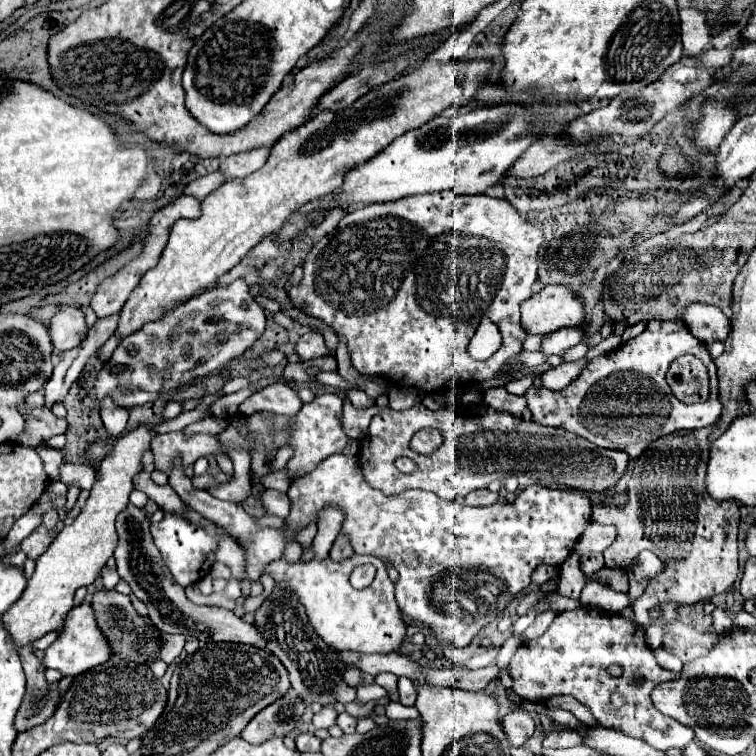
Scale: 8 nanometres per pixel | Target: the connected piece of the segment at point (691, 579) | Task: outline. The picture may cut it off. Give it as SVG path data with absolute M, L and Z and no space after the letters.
M725 413L715 425L675 431L653 441L633 461L633 475L627 485L629 501L619 509L593 509L595 523L613 525L617 529L613 545L603 553L607 567L613 567L613 559L623 557L623 551L629 551L629 547L637 551L651 549L667 563L667 569L659 573L657 583L649 583L643 597L635 601L637 623L641 623L641 611L651 607L651 597L655 603L673 601L677 607L693 607L699 601L727 591L737 579L739 507L731 501L711 499L705 489L709 443L723 435L735 417L737 413Z

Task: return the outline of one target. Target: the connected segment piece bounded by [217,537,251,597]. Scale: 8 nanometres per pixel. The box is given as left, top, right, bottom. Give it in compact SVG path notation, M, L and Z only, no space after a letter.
M223 537L221 543L219 543L219 551L217 551L217 561L227 565L231 569L231 575L235 579L239 579L241 587L243 587L243 597L249 597L249 591L251 591L251 581L247 579L247 575L243 573L245 571L245 559L243 559L243 549L229 537Z

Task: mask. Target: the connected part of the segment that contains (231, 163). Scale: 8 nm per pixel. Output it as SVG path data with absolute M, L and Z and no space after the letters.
M259 147L259 149L235 153L235 155L229 155L219 165L219 171L223 173L225 181L247 177L249 173L253 173L255 169L259 169L267 161L267 155L269 155L269 147Z

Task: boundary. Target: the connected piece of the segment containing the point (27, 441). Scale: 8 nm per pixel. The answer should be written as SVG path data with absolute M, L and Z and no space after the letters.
M19 401L15 407L25 419L25 429L23 429L23 433L19 433L17 443L35 447L35 445L39 445L55 435L67 433L67 427L69 427L67 421L61 417L55 417L47 407L27 409L25 401Z

